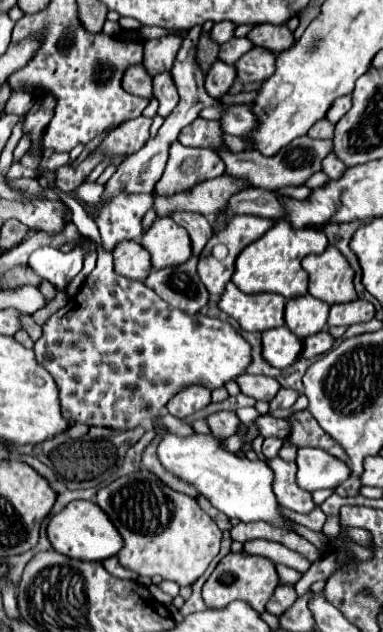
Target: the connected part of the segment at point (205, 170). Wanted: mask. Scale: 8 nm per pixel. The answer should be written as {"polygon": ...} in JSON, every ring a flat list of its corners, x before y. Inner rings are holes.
{"polygon":[[174,142,168,154,168,164,154,188,154,196,170,196,224,174,224,162,208,148,186,148]]}

